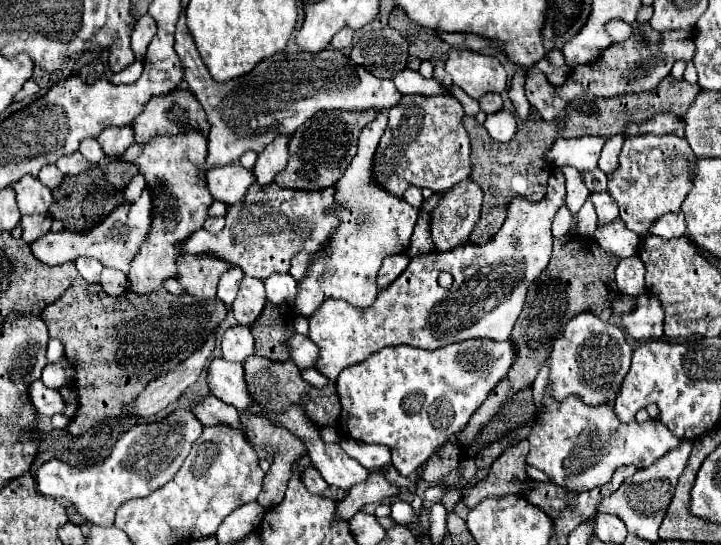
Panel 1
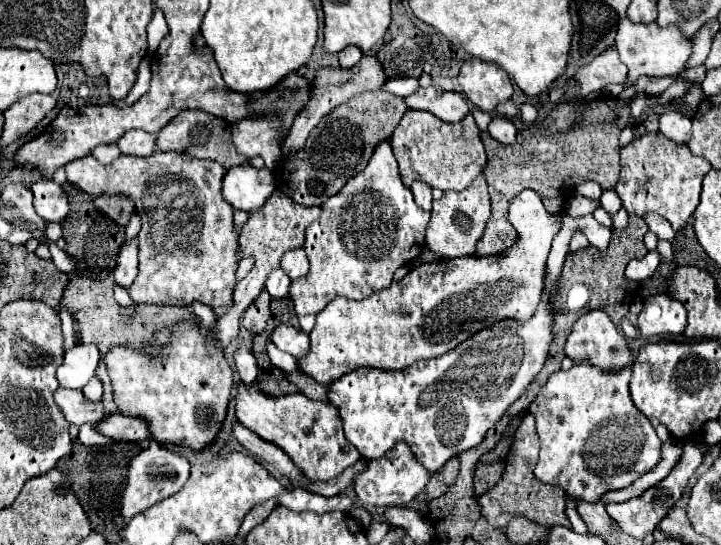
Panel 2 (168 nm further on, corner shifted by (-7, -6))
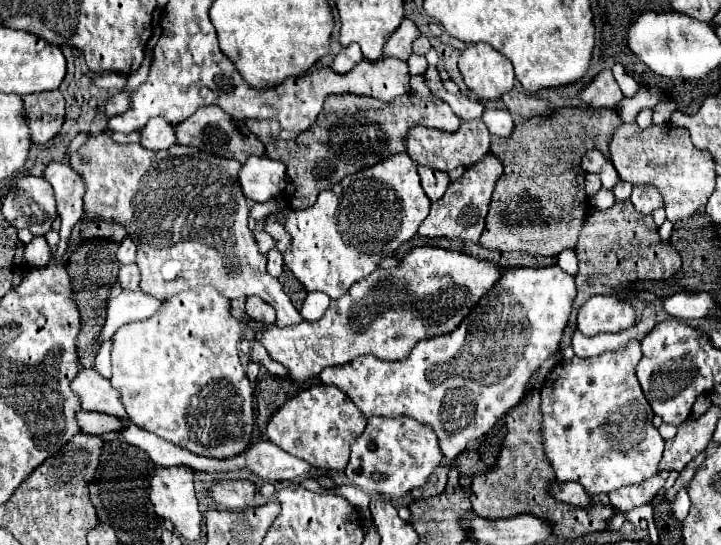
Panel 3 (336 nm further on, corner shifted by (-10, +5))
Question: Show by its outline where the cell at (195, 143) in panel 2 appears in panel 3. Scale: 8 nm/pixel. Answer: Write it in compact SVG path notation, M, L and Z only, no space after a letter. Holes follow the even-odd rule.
M218 106L198 108L198 112L194 112L190 118L180 122L174 128L174 132L176 132L178 144L200 148L200 150L204 150L208 154L214 154L218 158L234 158L240 164L244 164L248 160L248 156L262 156L264 154L264 146L258 142L258 138L244 124L232 120L232 116L226 114Z

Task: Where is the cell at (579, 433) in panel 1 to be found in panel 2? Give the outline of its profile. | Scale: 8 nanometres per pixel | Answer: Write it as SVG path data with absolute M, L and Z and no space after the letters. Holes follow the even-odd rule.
M589 363L573 365L569 371L557 371L541 387L537 399L529 405L535 415L535 431L539 435L541 451L535 467L535 477L543 483L557 485L575 499L597 503L607 491L629 487L637 477L651 471L661 459L661 441L651 421L633 405L629 395L631 365L619 371L607 371Z

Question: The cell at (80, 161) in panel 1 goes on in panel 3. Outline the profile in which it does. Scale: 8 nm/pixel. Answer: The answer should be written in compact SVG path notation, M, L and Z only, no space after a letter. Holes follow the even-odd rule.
M110 134L90 136L78 152L70 156L70 166L84 182L84 216L104 218L122 224L128 236L136 242L136 264L142 272L142 292L160 302L178 292L212 286L226 298L260 296L276 310L276 326L286 328L300 324L304 318L284 294L280 282L266 272L266 258L258 252L256 240L248 228L248 202L238 184L240 162L230 158L216 158L198 148L174 144L168 150L146 150L140 144L116 144Z

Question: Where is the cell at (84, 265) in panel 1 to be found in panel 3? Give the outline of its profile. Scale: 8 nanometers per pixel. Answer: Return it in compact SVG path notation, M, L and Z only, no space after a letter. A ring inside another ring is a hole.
M38 176L18 178L4 196L2 212L8 224L28 228L34 236L46 236L58 216L50 184Z

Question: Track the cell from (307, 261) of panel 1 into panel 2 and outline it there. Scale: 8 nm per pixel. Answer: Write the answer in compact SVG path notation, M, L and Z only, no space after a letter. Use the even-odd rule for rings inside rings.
M301 247L287 251L287 253L281 257L281 269L283 269L291 279L303 277L303 275L309 271L309 261L307 261L305 251L303 251Z

